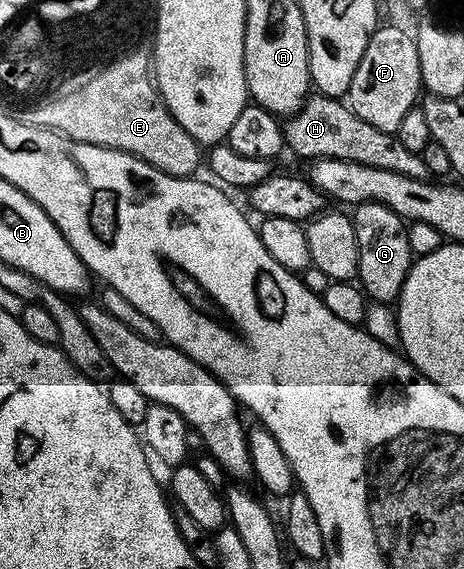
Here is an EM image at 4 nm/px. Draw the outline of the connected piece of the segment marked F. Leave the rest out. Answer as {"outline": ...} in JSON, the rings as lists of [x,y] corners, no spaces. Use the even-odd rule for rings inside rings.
{"outline":[[[377,26],[366,45],[366,53],[362,53],[362,61],[358,61],[358,69],[354,69],[354,81],[350,81],[346,96],[348,106],[354,114],[362,117],[362,121],[370,121],[370,125],[377,129],[394,133],[398,125],[402,125],[402,117],[417,106],[420,93],[422,95],[415,38],[402,33],[402,29]]]}

